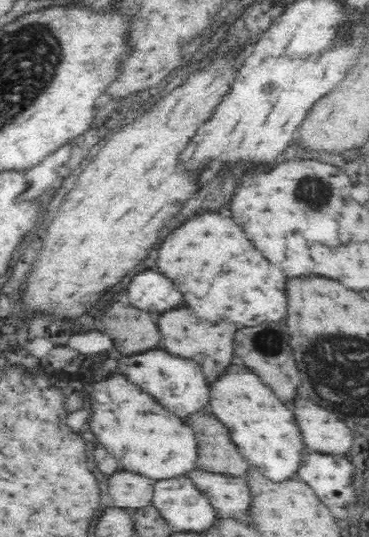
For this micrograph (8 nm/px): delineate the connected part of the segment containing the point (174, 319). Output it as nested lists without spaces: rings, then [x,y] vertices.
[[[169,310],[161,314],[157,322],[163,342],[161,346],[173,354],[173,356],[183,356],[191,358],[197,364],[201,364],[203,372],[207,374],[207,382],[215,382],[217,376],[225,374],[225,368],[231,364],[231,354],[233,354],[233,338],[237,332],[237,324],[233,322],[221,322],[221,324],[211,324],[205,320],[199,320],[191,310]]]

